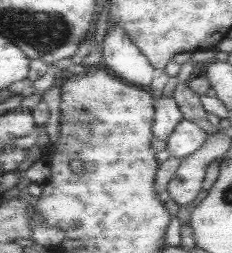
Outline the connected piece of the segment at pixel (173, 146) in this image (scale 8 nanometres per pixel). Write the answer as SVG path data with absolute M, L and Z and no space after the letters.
M183 118L167 137L167 150L172 157L182 159L194 153L206 139L207 133L196 123Z

